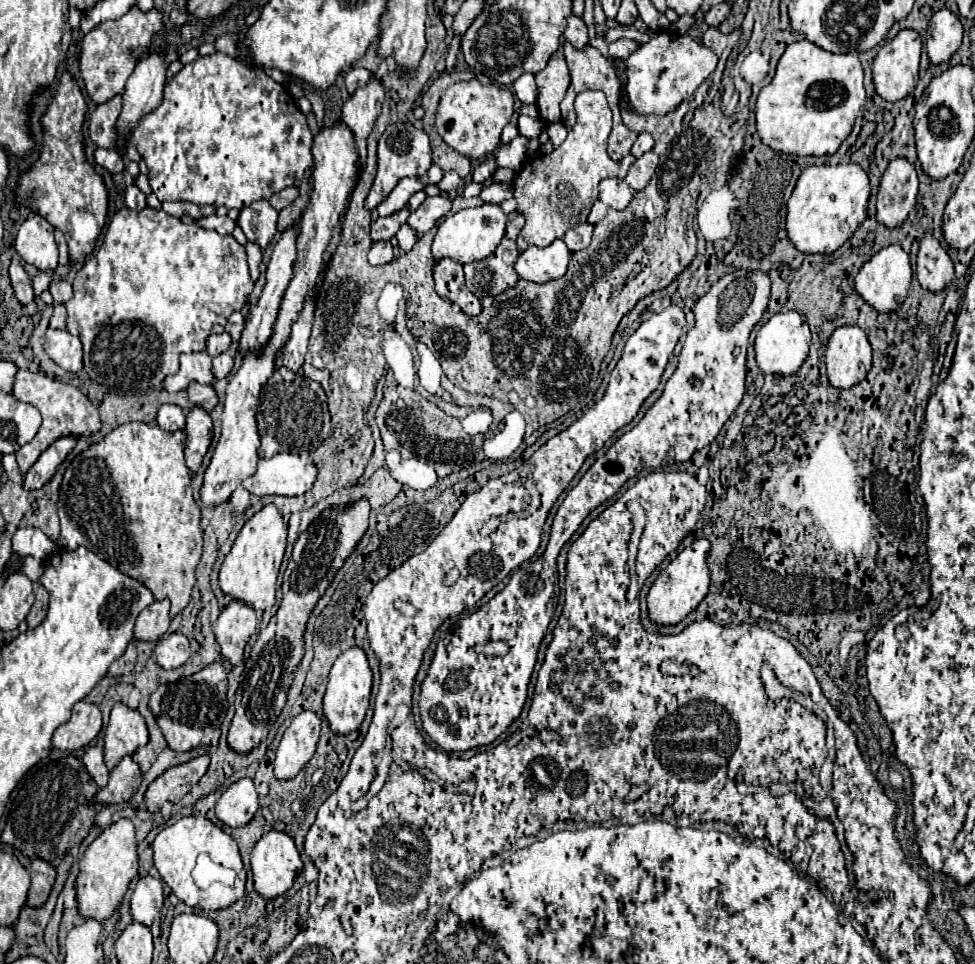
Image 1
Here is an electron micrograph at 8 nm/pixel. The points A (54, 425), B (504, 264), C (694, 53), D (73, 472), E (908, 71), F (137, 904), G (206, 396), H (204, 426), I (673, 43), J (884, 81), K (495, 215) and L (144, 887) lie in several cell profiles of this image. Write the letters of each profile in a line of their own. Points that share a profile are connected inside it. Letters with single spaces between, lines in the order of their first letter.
A
B
C I
D
E J
F L
G
H
K

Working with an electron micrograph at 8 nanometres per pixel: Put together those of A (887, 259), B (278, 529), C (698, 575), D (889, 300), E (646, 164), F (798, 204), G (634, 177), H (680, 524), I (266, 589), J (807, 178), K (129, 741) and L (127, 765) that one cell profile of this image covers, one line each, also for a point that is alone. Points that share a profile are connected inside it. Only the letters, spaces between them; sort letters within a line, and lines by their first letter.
A D
B I
C
E G
F J
H
K
L

